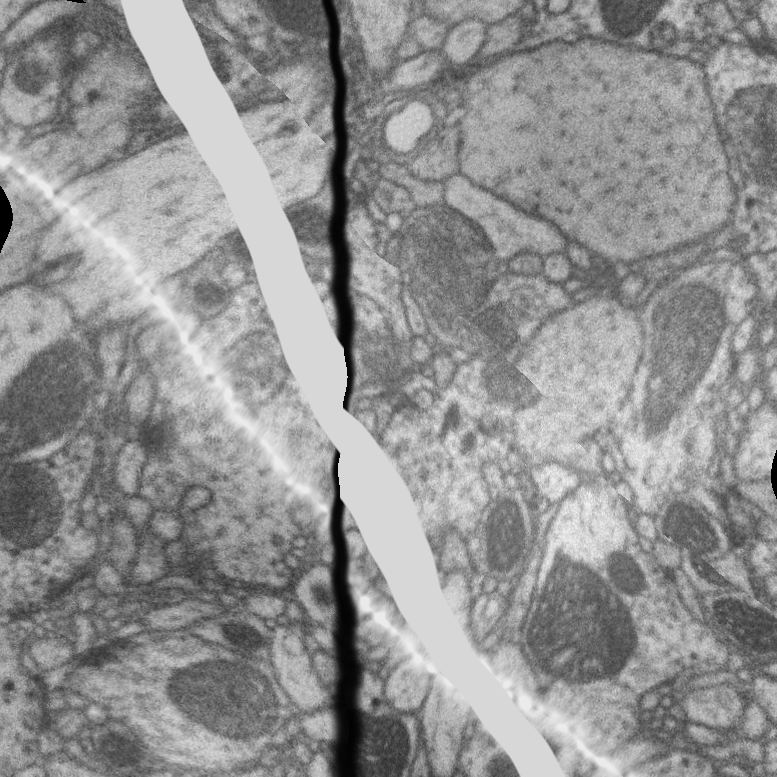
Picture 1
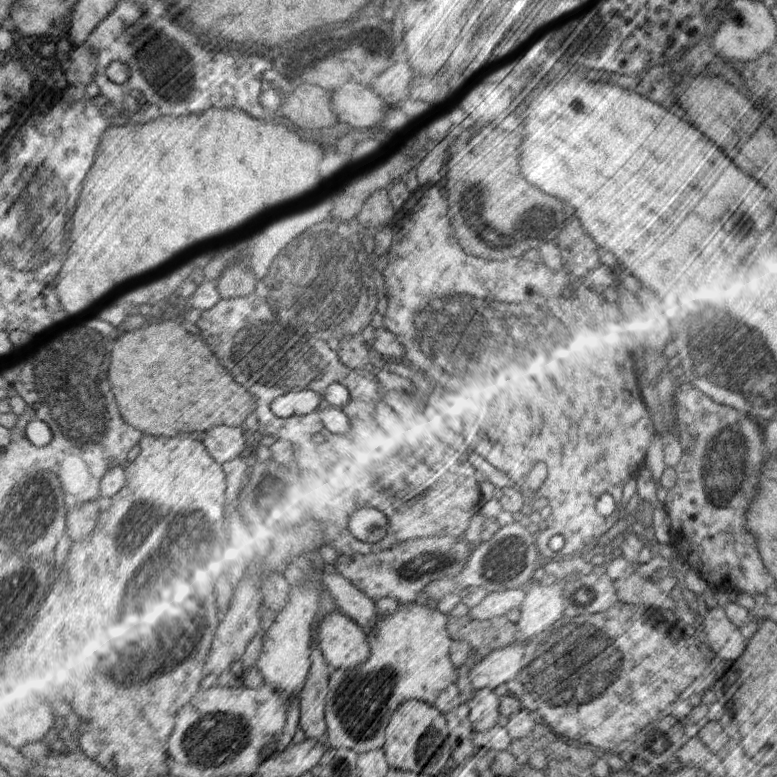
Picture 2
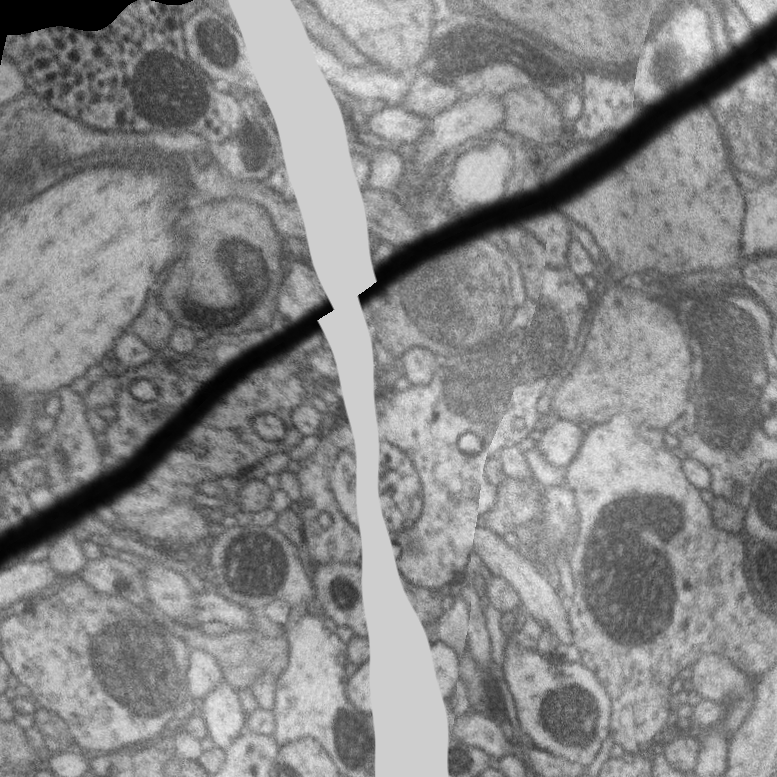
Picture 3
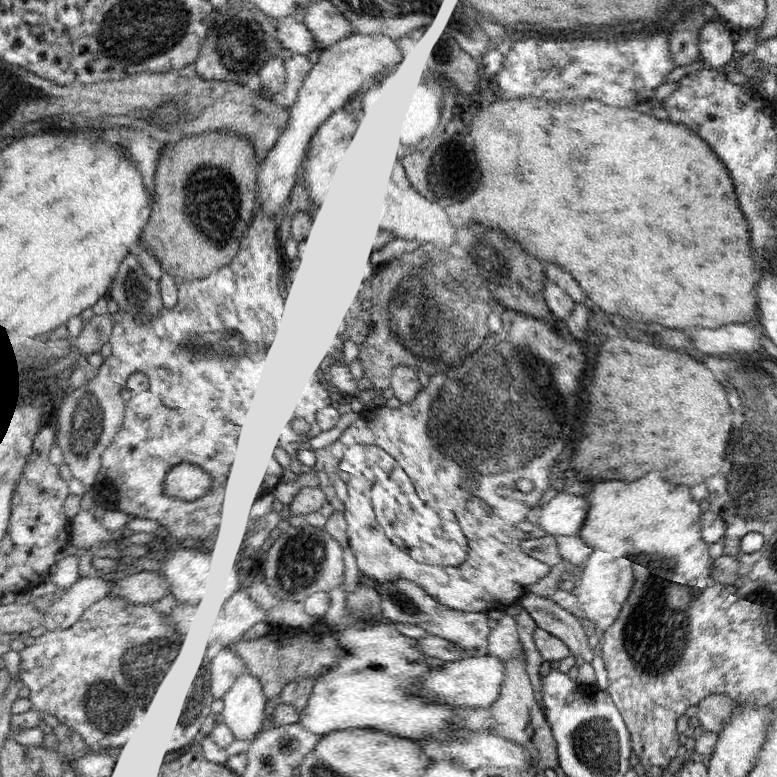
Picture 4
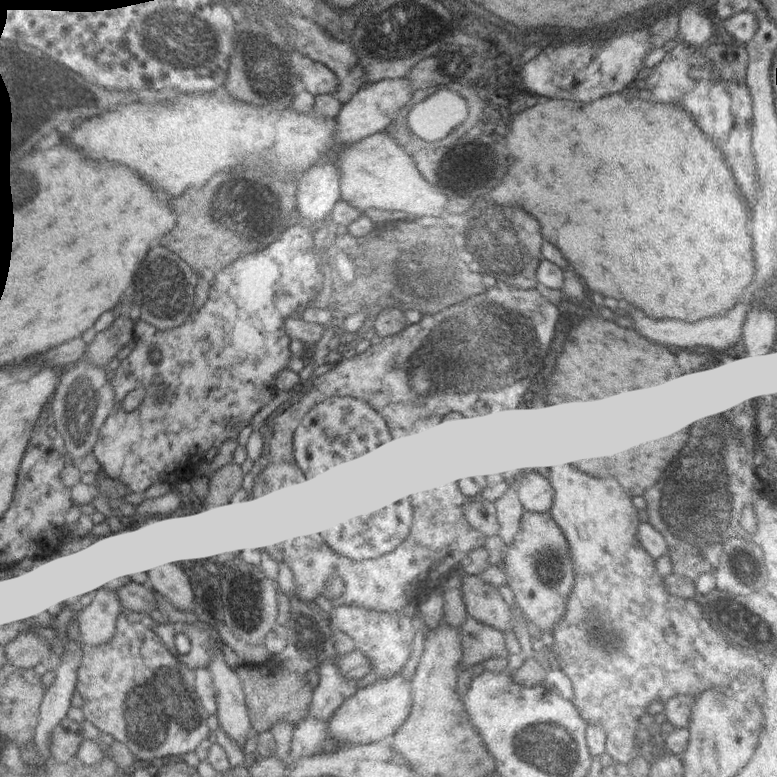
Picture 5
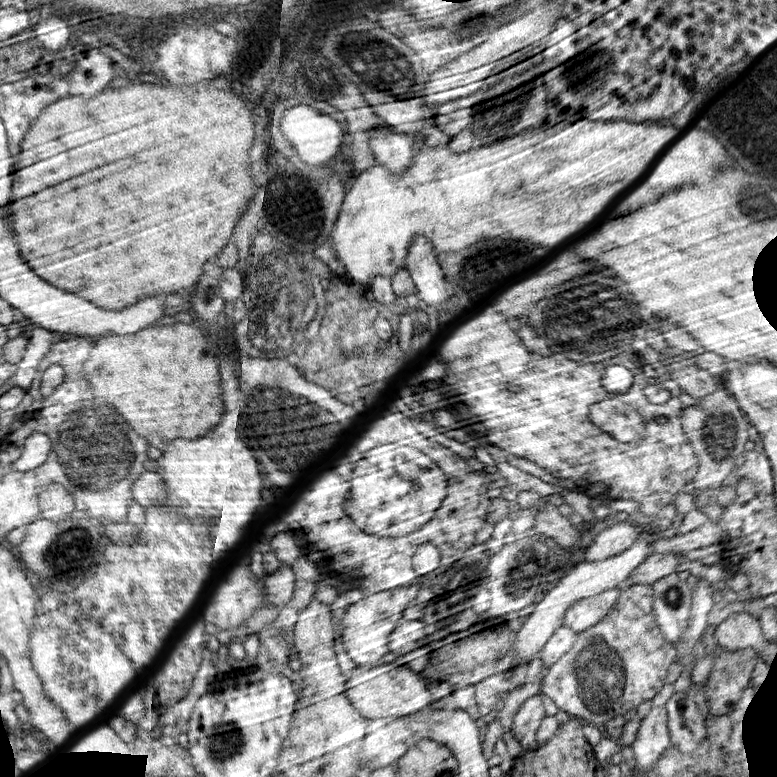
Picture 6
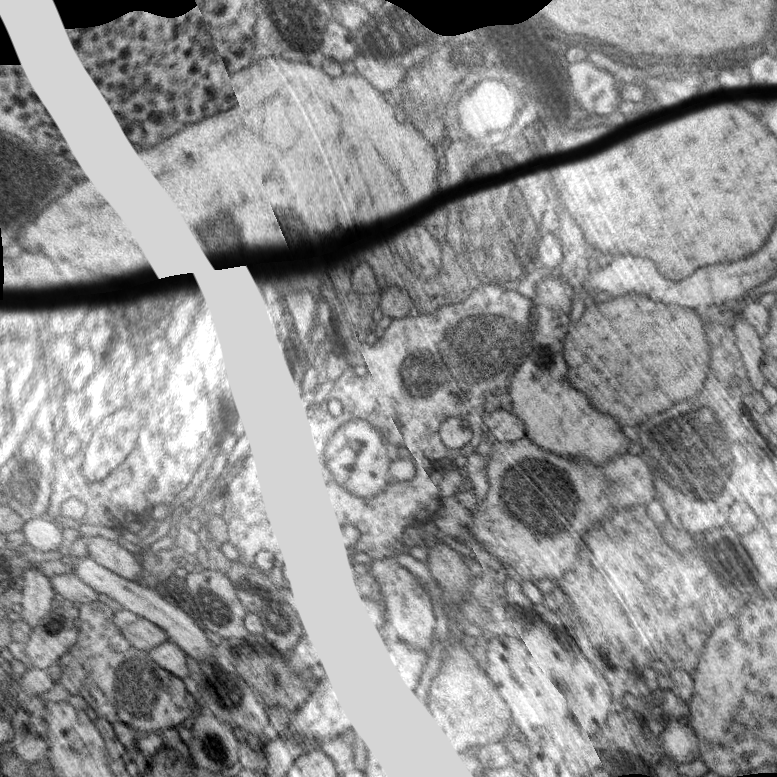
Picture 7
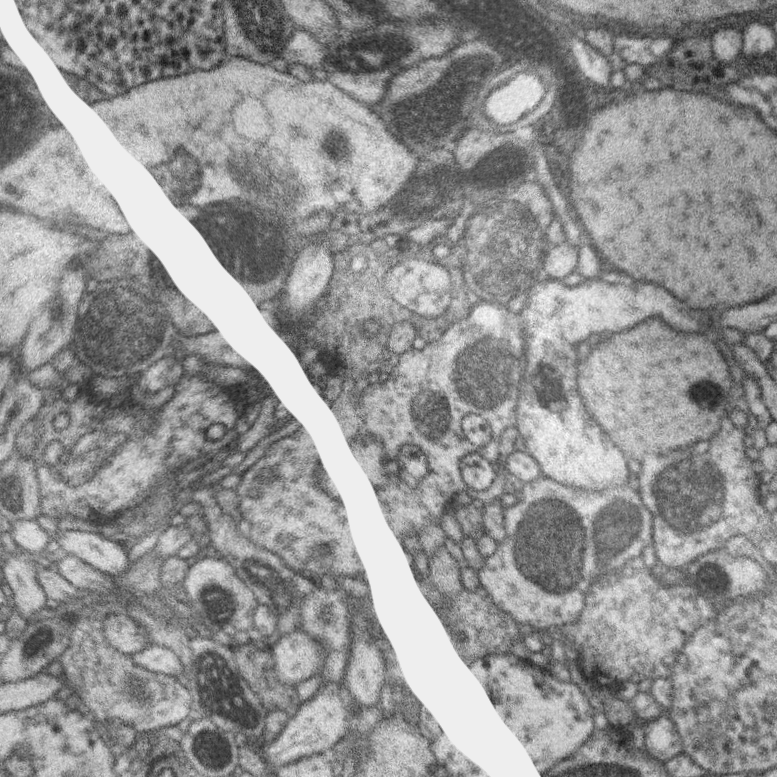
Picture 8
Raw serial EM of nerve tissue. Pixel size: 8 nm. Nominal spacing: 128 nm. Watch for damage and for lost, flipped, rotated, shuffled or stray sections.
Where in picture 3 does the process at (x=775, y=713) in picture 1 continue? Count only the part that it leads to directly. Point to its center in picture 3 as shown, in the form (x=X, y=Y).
(x=651, y=593)

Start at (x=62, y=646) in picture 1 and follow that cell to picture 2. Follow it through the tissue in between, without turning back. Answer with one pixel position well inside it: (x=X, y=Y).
(x=725, y=641)

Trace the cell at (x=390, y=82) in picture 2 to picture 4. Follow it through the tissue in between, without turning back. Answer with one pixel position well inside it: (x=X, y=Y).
(x=326, y=23)

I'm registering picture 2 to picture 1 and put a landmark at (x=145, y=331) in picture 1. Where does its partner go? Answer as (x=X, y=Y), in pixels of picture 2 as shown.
(x=645, y=288)

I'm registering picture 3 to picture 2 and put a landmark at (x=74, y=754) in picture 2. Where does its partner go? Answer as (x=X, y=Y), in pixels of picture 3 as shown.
(x=681, y=715)

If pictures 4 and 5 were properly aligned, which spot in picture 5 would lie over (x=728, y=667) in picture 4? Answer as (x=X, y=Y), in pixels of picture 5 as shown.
(x=700, y=666)

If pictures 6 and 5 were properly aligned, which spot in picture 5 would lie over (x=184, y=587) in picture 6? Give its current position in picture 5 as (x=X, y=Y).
(x=623, y=615)

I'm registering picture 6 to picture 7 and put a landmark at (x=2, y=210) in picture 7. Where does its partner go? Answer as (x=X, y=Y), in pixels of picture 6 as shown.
(x=767, y=137)

